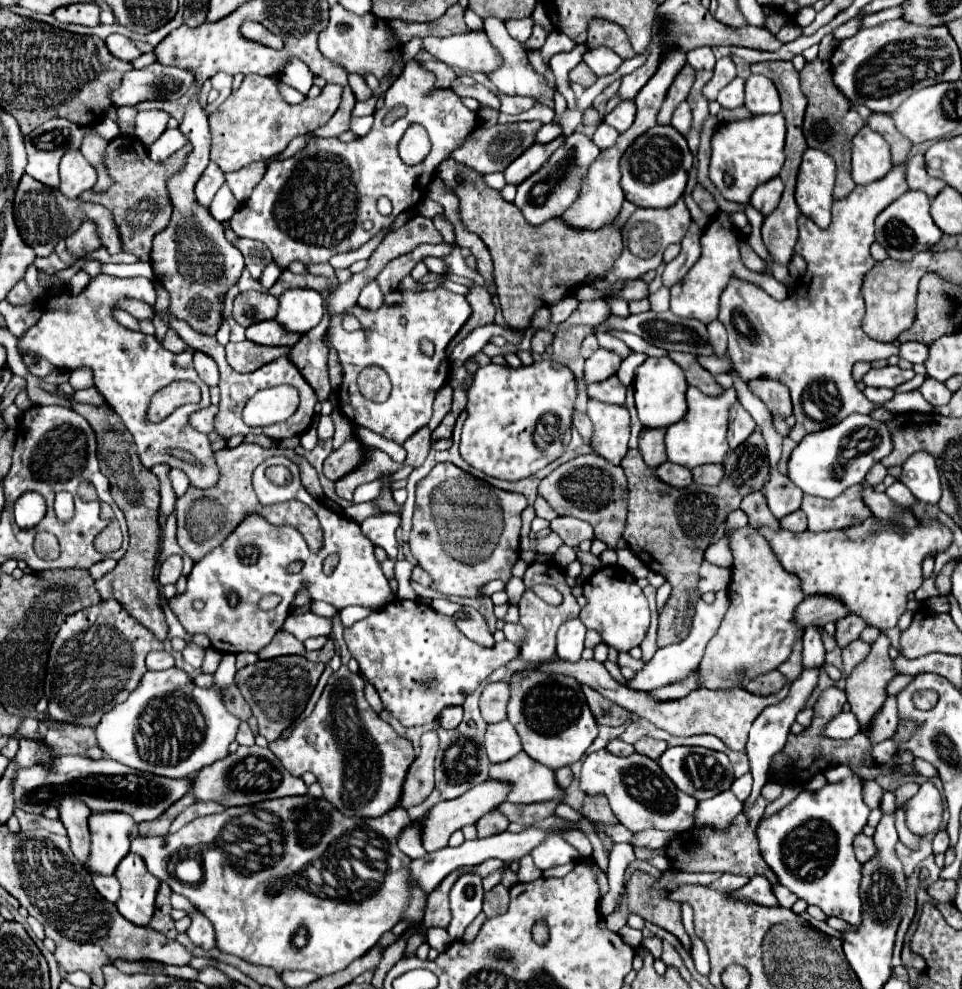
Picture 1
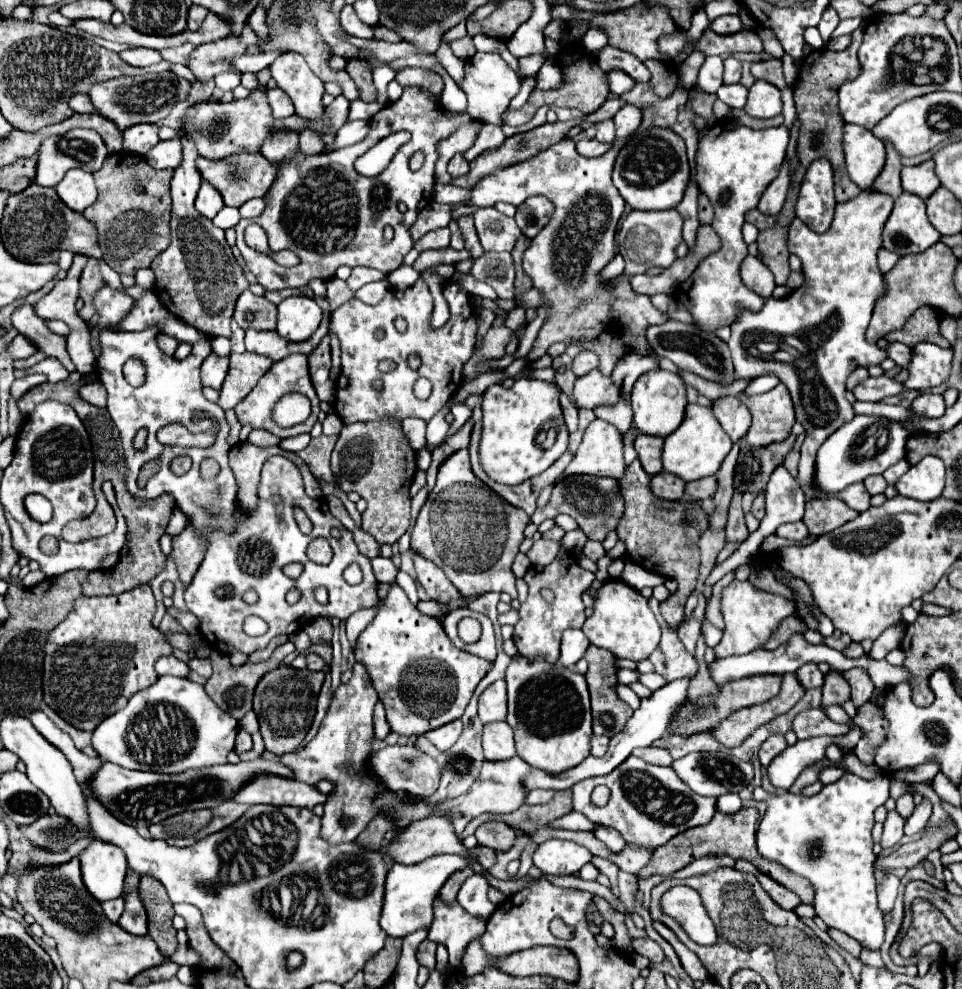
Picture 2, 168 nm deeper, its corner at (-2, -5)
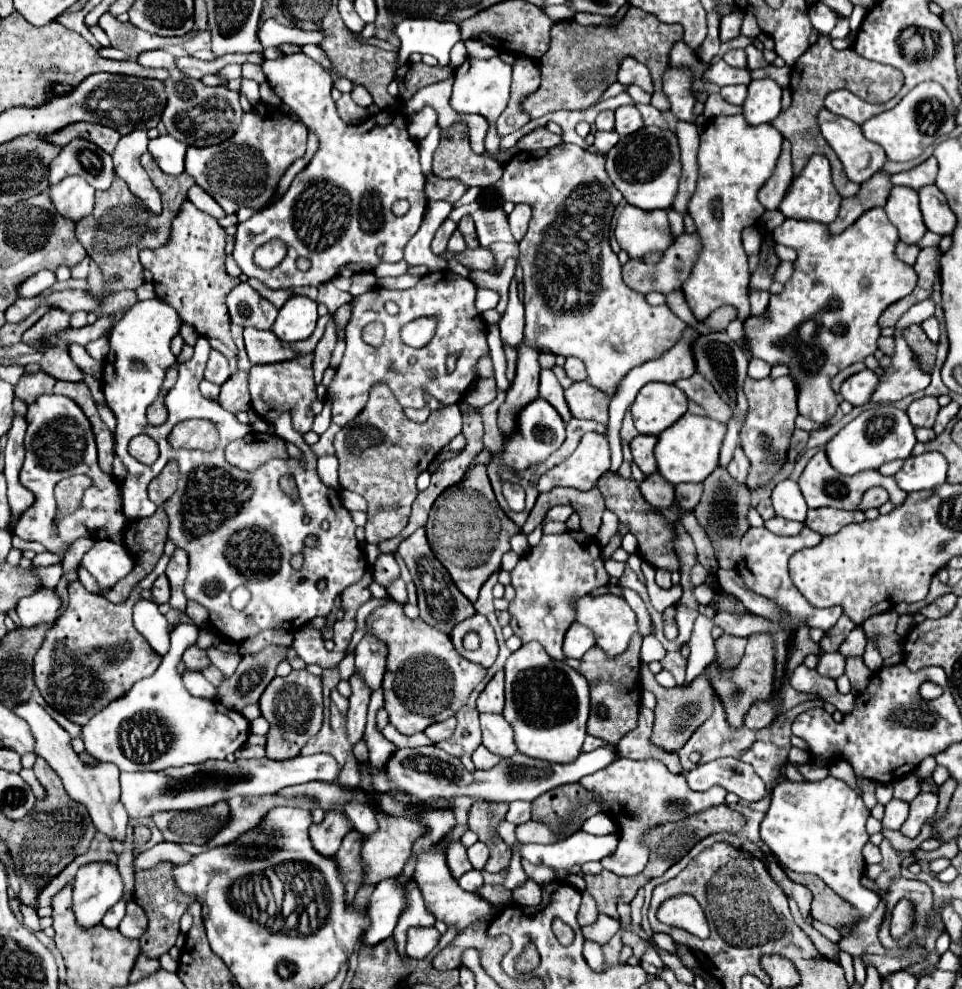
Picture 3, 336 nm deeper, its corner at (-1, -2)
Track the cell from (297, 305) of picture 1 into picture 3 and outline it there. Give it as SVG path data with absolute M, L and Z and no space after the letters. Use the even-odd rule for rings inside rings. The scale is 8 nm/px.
M291 297L279 311L271 331L281 341L303 341L307 339L317 323L317 303L307 297Z

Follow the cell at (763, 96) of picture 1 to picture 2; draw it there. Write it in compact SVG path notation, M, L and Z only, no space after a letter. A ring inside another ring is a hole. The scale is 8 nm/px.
M756 80L750 88L748 102L744 106L746 114L754 118L774 118L782 114L782 98L780 90L764 80Z

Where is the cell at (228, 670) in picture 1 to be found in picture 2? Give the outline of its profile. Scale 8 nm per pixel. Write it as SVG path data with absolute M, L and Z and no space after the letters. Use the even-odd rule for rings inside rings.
M160 676L150 688L136 692L128 700L126 708L100 722L100 726L92 734L92 746L102 760L114 762L122 768L178 774L190 768L208 768L216 764L226 764L226 756L234 748L236 732L238 732L238 722L214 704L212 698L206 696L200 684L190 682L186 678Z

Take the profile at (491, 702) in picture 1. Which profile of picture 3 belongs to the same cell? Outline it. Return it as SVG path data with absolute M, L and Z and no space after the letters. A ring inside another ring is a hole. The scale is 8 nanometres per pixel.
M497 671L495 677L487 683L483 693L477 699L479 713L501 713L503 711L503 671Z

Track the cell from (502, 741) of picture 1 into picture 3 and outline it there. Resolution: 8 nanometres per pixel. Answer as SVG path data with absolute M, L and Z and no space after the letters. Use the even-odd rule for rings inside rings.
M483 713L481 715L481 729L483 729L483 745L499 755L499 757L511 757L511 753L517 751L515 741L513 741L513 729L505 721L503 715L491 715Z

